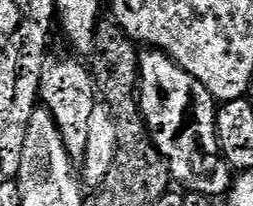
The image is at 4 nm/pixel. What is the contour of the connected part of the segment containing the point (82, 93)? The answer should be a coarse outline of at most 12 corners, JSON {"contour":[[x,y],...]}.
{"contour":[[47,57],[39,101],[83,163],[98,92],[87,65]]}

